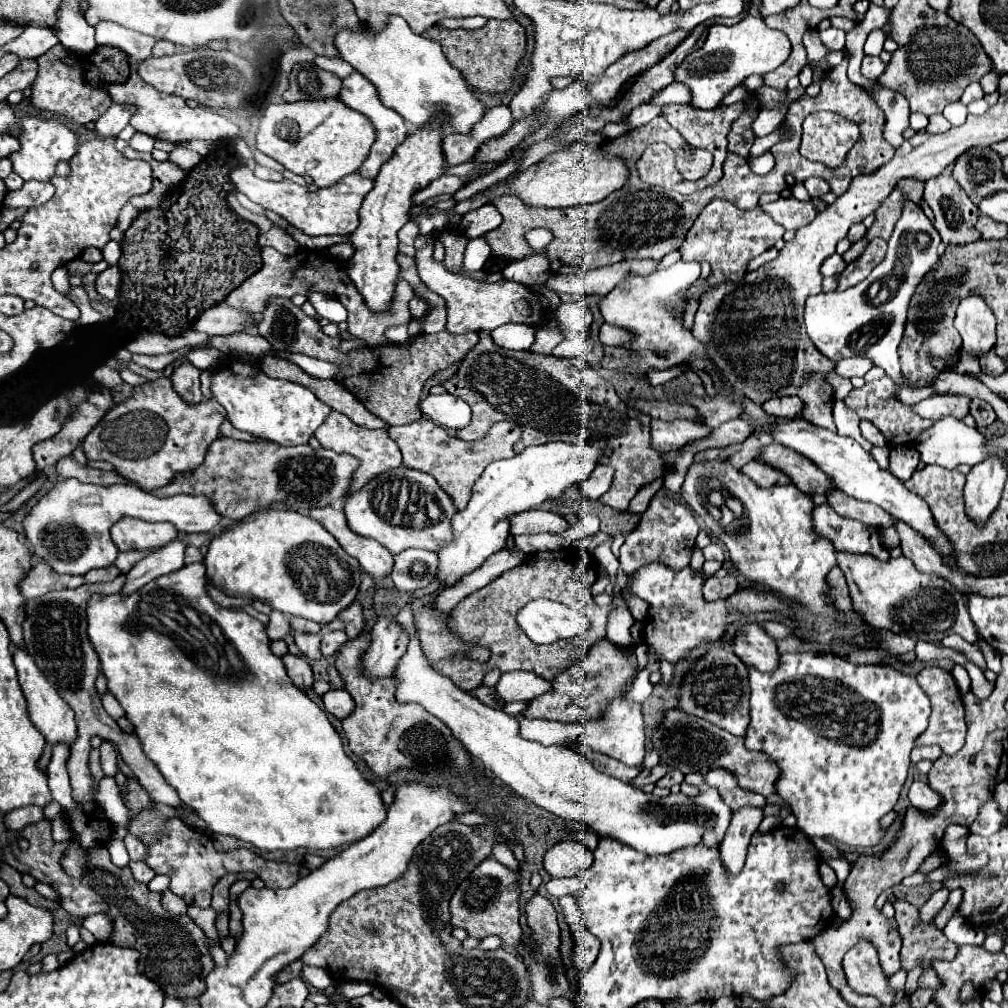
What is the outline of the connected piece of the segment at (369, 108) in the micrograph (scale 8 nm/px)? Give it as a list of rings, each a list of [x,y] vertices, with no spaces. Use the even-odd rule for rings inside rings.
[[[353,73],[351,77],[347,77],[347,79],[343,81],[343,87],[341,87],[341,93],[339,93],[339,101],[343,101],[343,103],[345,103],[347,107],[351,107],[351,109],[363,113],[363,115],[373,123],[373,127],[375,127],[377,139],[375,139],[375,143],[373,143],[373,147],[371,147],[369,157],[367,157],[367,159],[363,161],[363,165],[359,167],[359,175],[361,175],[361,177],[375,179],[375,175],[379,173],[381,165],[393,155],[395,147],[405,141],[405,137],[407,137],[407,125],[405,125],[403,117],[401,117],[397,111],[393,111],[393,109],[389,109],[389,107],[385,107],[385,105],[381,103],[381,99],[379,99],[375,87],[373,87],[371,81],[367,81],[361,73]]]

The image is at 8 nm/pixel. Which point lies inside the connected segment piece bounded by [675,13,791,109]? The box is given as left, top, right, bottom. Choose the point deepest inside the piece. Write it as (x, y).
(753, 48)

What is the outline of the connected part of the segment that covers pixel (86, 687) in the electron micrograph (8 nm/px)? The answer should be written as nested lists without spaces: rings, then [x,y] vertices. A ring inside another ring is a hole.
[[[119,575],[119,579],[111,583],[95,583],[95,585],[81,585],[77,589],[63,589],[63,591],[51,591],[43,595],[43,599],[33,599],[27,603],[27,619],[23,623],[25,643],[27,651],[33,655],[37,667],[45,675],[45,679],[55,687],[55,691],[65,699],[65,703],[75,711],[75,721],[79,727],[79,737],[71,745],[71,761],[67,763],[67,771],[71,777],[73,787],[73,799],[77,803],[93,803],[91,789],[93,778],[88,769],[89,753],[91,745],[89,739],[93,735],[99,735],[103,739],[109,739],[117,745],[123,761],[131,767],[133,775],[139,779],[143,789],[149,793],[149,797],[155,803],[169,805],[173,809],[181,807],[181,799],[175,795],[173,787],[169,787],[161,775],[161,771],[155,767],[155,763],[145,755],[141,749],[141,743],[135,735],[123,733],[115,719],[107,715],[107,711],[101,705],[101,697],[95,689],[95,679],[99,675],[99,657],[95,655],[93,643],[87,635],[87,603],[93,595],[115,595],[119,587],[123,585],[125,575]]]

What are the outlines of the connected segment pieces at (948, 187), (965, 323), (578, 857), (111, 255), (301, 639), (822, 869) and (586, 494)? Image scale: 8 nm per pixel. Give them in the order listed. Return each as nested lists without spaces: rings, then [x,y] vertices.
[[[939,175],[925,181],[925,203],[935,213],[935,229],[939,231],[943,243],[967,245],[967,243],[973,243],[975,239],[981,239],[979,231],[975,231],[979,209],[973,205],[973,201],[965,195],[965,191],[959,187],[959,183],[951,175]]]
[[[969,295],[959,301],[955,327],[961,333],[963,349],[975,357],[995,345],[995,315],[981,295]]]
[[[561,841],[553,845],[543,859],[543,867],[551,877],[577,877],[591,865],[593,851],[579,841]]]
[[[110,240],[109,243],[102,249],[103,259],[108,263],[109,266],[117,265],[122,251],[119,243],[114,240]]]
[[[293,635],[293,639],[307,659],[323,659],[323,655],[319,651],[319,645],[321,645],[319,635]]]
[[[821,862],[819,865],[819,874],[824,885],[832,889],[837,884],[837,877],[833,869],[826,863]]]
[[[609,465],[597,467],[589,475],[589,479],[585,479],[583,483],[579,483],[579,491],[581,491],[583,499],[585,501],[597,501],[603,493],[607,493],[609,487],[611,487],[611,483],[613,483],[613,475],[615,475],[613,467],[609,467]]]

